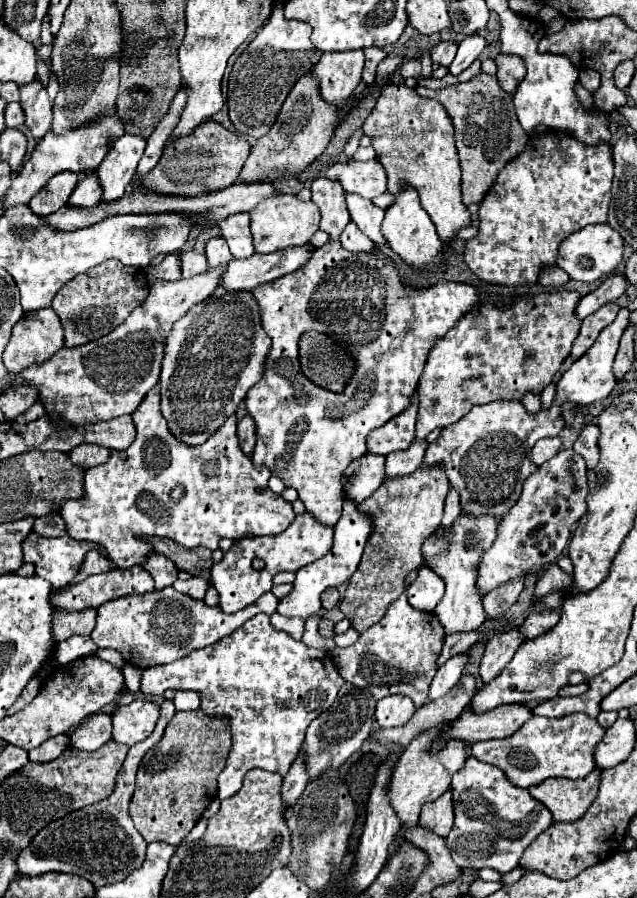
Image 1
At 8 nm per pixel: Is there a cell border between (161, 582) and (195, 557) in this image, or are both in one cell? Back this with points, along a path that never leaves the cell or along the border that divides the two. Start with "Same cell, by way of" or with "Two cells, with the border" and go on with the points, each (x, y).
Two cells, with the border (154, 552), (162, 554), (162, 556), (165, 556), (166, 558), (170, 558), (170, 560), (174, 562), (174, 564), (178, 567), (179, 571)

